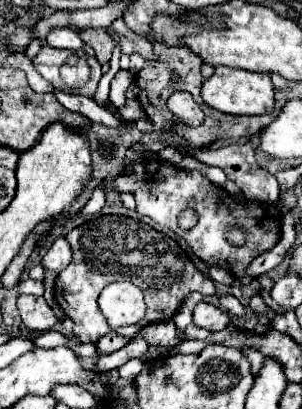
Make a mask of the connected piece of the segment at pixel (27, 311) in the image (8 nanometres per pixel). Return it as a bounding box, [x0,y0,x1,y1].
[18,295,56,333]

